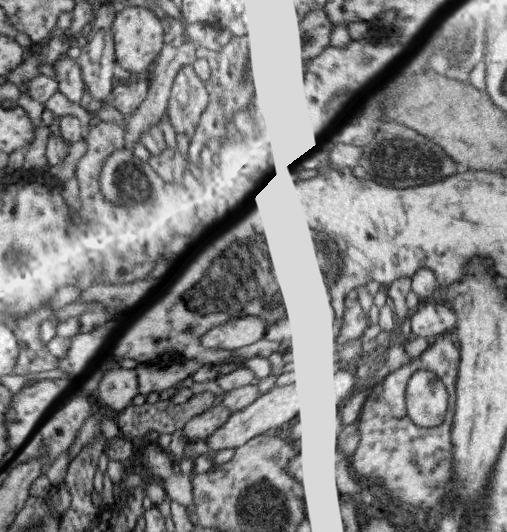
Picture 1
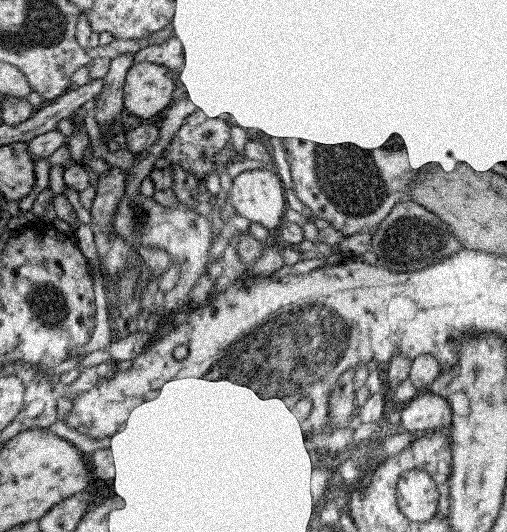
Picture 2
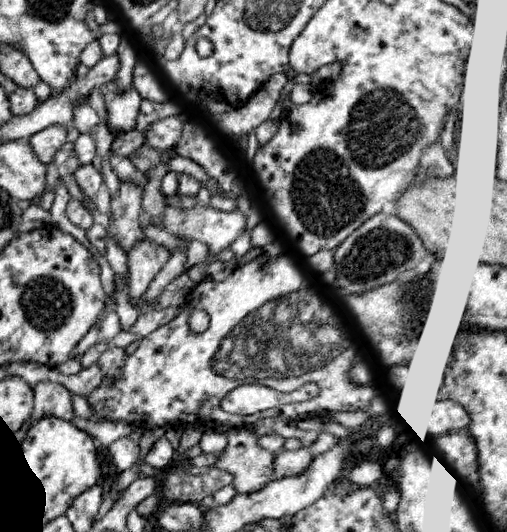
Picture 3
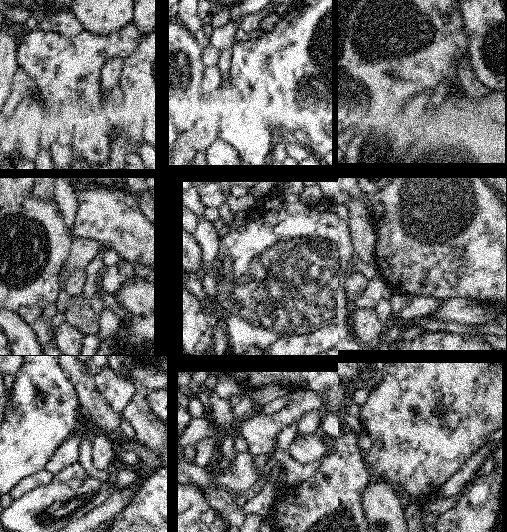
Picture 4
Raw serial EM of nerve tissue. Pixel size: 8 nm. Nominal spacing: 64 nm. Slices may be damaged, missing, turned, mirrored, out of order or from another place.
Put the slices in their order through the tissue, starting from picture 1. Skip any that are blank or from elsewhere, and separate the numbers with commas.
1, 2, 3, 4

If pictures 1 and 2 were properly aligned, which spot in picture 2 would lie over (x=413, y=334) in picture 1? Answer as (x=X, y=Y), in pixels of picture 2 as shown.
(x=402, y=428)

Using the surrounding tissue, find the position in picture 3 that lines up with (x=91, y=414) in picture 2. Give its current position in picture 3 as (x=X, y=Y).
(x=104, y=402)

